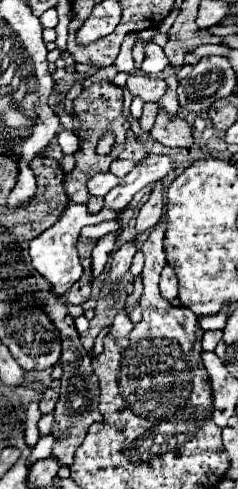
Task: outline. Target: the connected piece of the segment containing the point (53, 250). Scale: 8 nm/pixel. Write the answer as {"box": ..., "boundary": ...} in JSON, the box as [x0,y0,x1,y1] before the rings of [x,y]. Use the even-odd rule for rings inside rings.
{"box":[29,204,118,296],"boundary":[[[69,204],[67,210],[61,214],[61,218],[51,226],[47,228],[39,238],[35,238],[31,244],[29,244],[29,256],[33,260],[33,268],[43,276],[47,278],[51,290],[55,292],[55,296],[65,296],[71,286],[81,278],[81,262],[79,262],[79,256],[77,256],[77,250],[75,250],[75,242],[79,240],[79,232],[81,228],[87,225],[94,225],[105,220],[116,219],[118,213],[109,209],[103,208],[97,214],[89,214],[87,212],[87,206],[85,204]]]}

